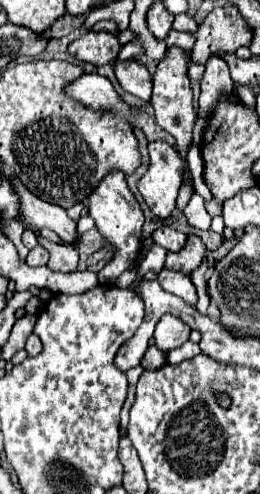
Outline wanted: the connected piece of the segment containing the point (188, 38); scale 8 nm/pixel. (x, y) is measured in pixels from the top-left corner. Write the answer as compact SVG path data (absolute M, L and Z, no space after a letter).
M171 29L171 33L169 33L169 37L167 37L167 45L169 47L181 47L181 49L185 49L185 52L188 56L191 54L192 47L195 42L195 33L188 33L183 31L177 31L175 29Z

